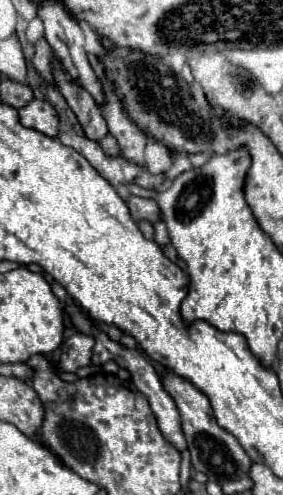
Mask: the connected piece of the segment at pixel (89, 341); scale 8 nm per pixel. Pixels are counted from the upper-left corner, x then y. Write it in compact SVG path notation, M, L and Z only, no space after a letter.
M75 332L73 336L69 336L63 344L61 344L61 360L59 360L59 368L67 370L67 372L75 372L81 366L87 366L91 362L91 350L93 350L95 338L89 334L81 334Z

